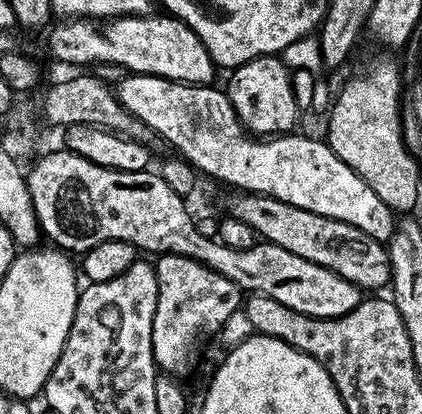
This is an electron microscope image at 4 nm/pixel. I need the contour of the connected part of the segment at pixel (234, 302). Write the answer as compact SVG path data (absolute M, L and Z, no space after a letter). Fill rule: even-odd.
M185 256L159 257L154 267L158 278L158 302L154 310L154 322L152 323L152 353L156 359L156 367L161 373L173 378L188 376L196 368L200 360L200 347L203 346L203 336L207 332L216 332L232 315L237 315L242 304L242 290L230 278L222 278L214 270L206 267L202 262Z

